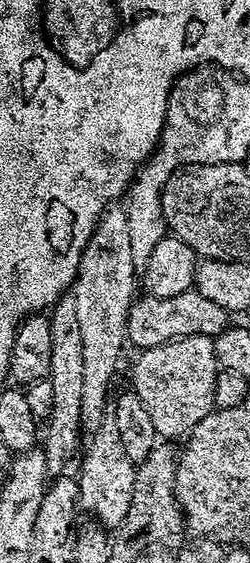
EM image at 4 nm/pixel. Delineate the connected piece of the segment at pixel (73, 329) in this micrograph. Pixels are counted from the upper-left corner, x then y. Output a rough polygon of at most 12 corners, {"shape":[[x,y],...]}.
{"shape":[[76,301],[48,318],[51,401],[36,445],[47,476],[78,443],[82,350]]}

